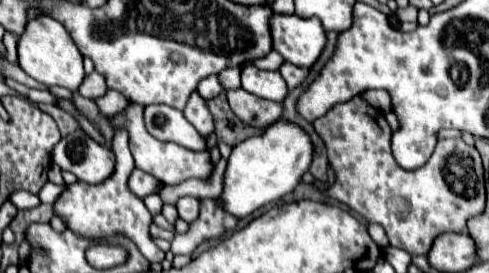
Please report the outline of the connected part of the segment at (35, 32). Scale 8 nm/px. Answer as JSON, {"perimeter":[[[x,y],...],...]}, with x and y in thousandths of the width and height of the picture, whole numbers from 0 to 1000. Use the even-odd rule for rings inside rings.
{"perimeter":[[[78,59],[57,81],[53,125],[37,147],[37,234],[41,249],[70,293],[94,308],[94,315],[127,315],[147,337],[160,330],[160,315],[172,293],[172,242],[168,242],[168,198],[155,176],[151,147],[135,117],[127,88],[119,88],[110,66]]]}

